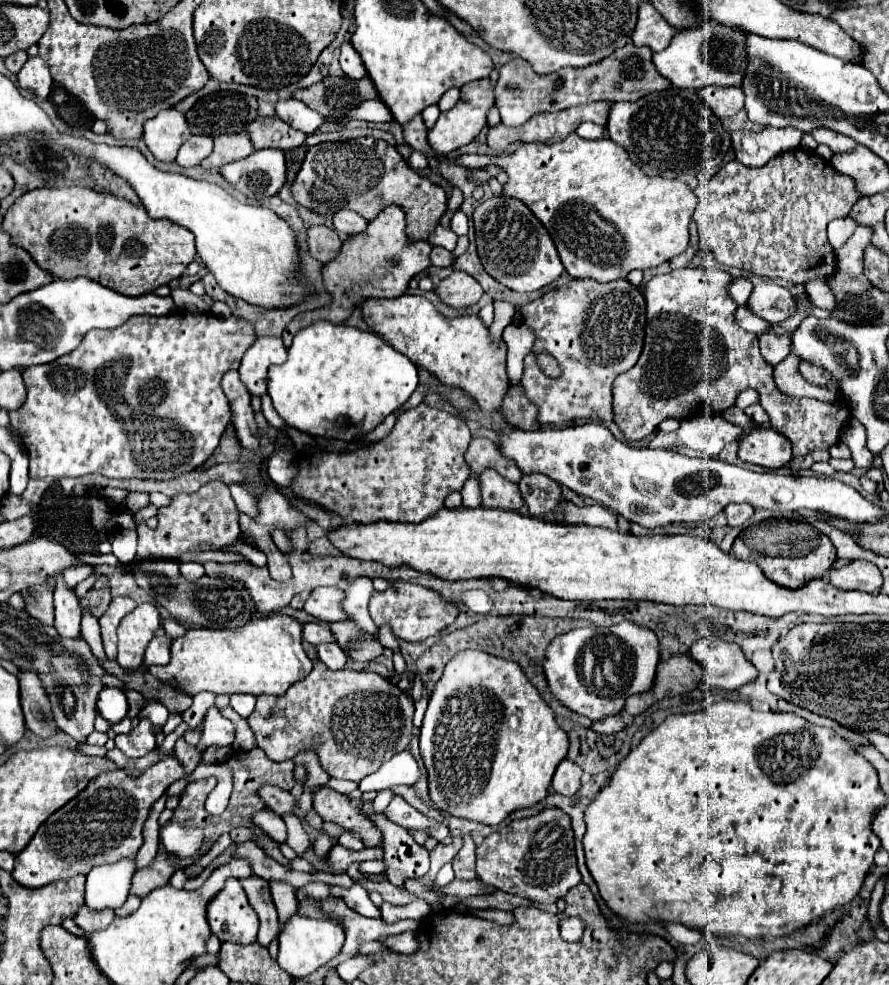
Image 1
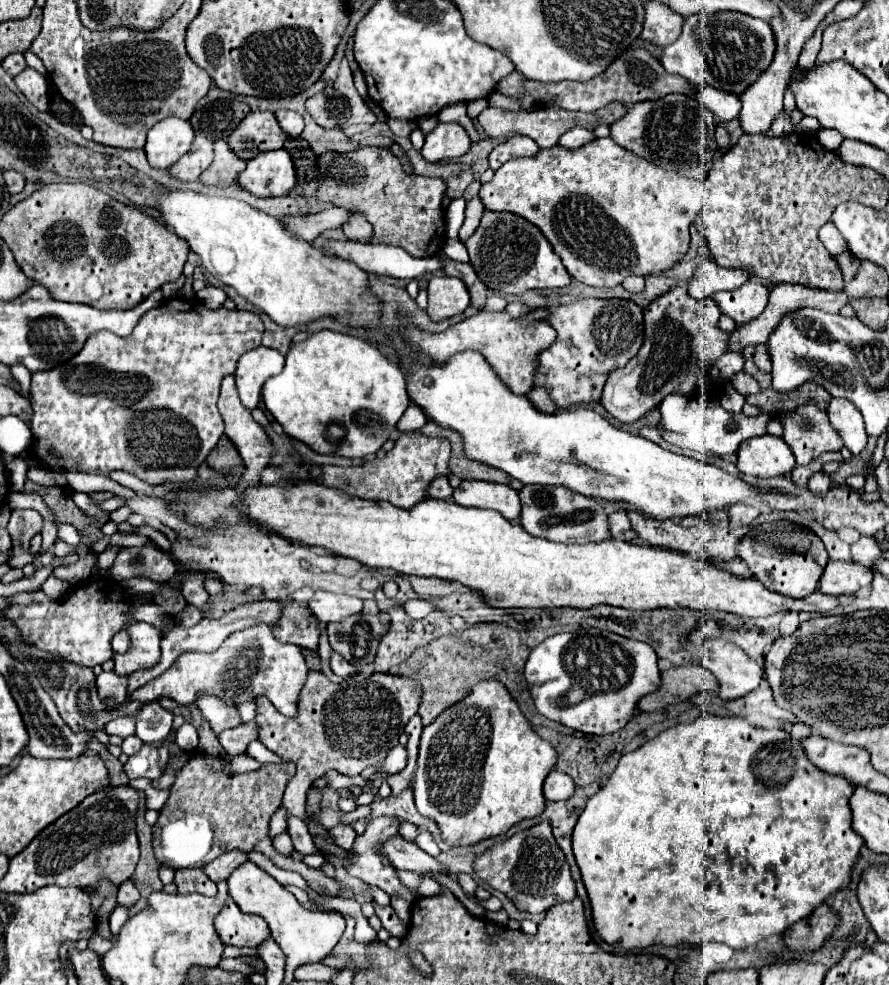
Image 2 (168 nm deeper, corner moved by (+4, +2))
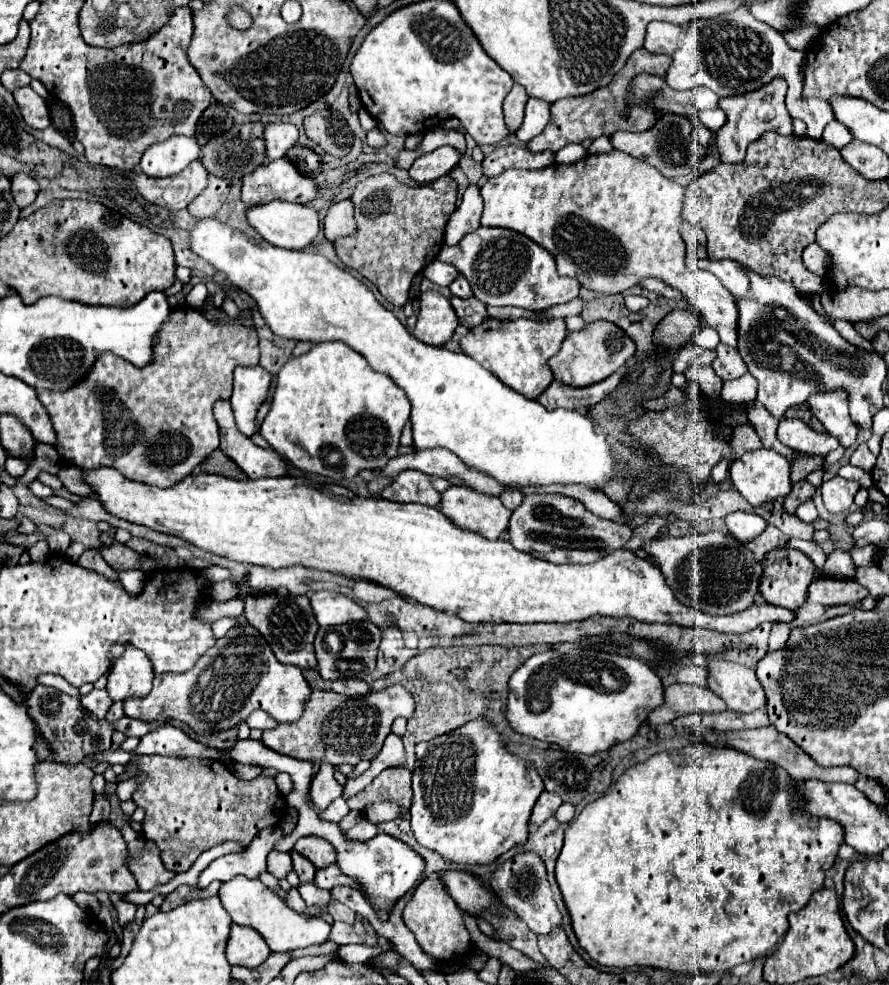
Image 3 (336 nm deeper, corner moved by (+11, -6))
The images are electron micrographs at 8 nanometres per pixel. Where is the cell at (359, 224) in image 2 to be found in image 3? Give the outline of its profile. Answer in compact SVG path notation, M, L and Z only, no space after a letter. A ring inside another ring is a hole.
M341 200L329 206L327 216L323 220L323 232L329 242L335 242L337 238L343 238L343 236L351 236L355 234L355 230L357 230L357 224L353 218L351 200Z

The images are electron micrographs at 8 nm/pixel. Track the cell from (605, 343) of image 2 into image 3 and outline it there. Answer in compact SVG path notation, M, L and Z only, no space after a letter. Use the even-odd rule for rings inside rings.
M605 320L589 322L583 330L567 332L561 350L549 360L549 368L553 372L553 380L573 386L573 388L587 388L609 378L617 368L625 366L635 356L635 344L617 328L617 324L609 324Z

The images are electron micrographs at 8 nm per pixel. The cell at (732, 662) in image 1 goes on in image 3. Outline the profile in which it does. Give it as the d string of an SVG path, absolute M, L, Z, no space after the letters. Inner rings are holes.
M709 660L707 670L709 690L725 700L727 710L751 712L765 704L765 692L755 670L729 660Z

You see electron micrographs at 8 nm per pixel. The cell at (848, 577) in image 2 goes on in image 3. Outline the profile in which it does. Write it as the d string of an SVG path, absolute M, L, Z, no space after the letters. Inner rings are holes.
M817 576L811 586L807 600L817 602L821 606L837 606L837 604L853 604L867 596L867 588L863 588L855 580L845 578L831 578L831 576Z

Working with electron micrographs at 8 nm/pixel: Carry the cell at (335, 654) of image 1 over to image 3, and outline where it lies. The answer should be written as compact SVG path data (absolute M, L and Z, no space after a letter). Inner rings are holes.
M349 678L349 680L333 680L331 690L347 696L357 696L357 694L367 694L369 686L357 678Z

